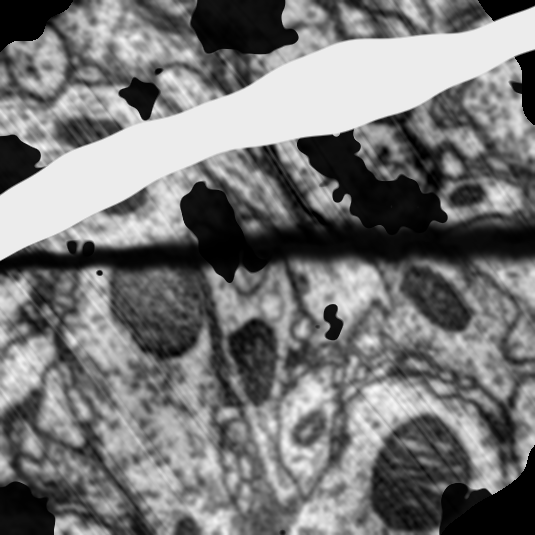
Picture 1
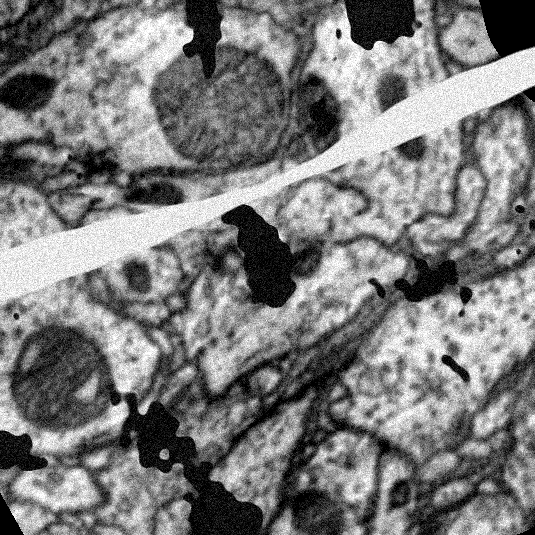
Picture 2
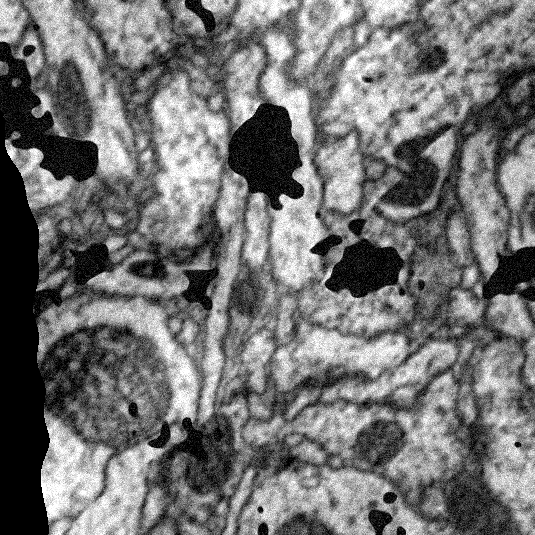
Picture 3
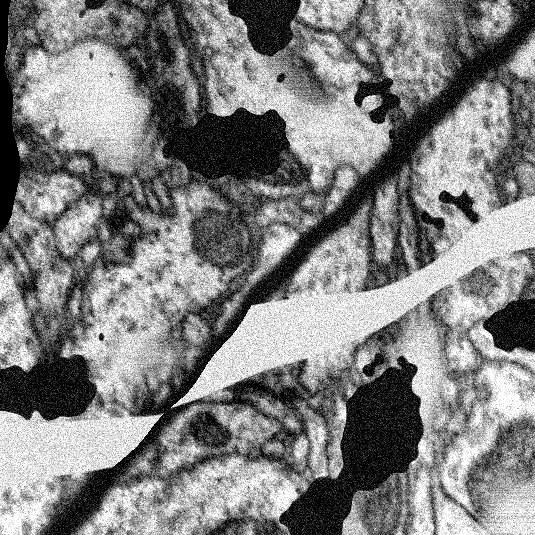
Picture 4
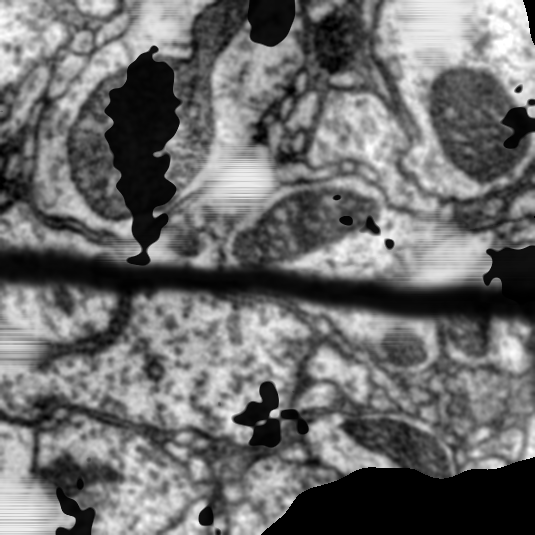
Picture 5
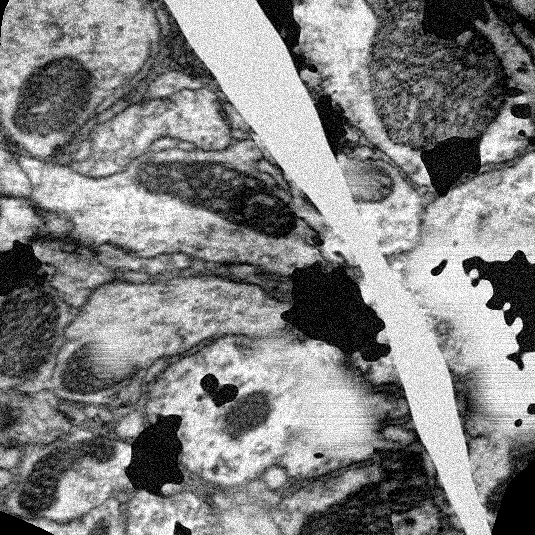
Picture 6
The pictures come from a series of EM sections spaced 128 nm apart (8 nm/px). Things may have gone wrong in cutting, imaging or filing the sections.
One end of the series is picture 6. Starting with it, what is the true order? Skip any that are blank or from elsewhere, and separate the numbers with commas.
6, 5, 2, 1, 4, 3

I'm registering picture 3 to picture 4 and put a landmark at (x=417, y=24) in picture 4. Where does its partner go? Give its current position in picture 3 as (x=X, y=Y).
(x=302, y=0)

